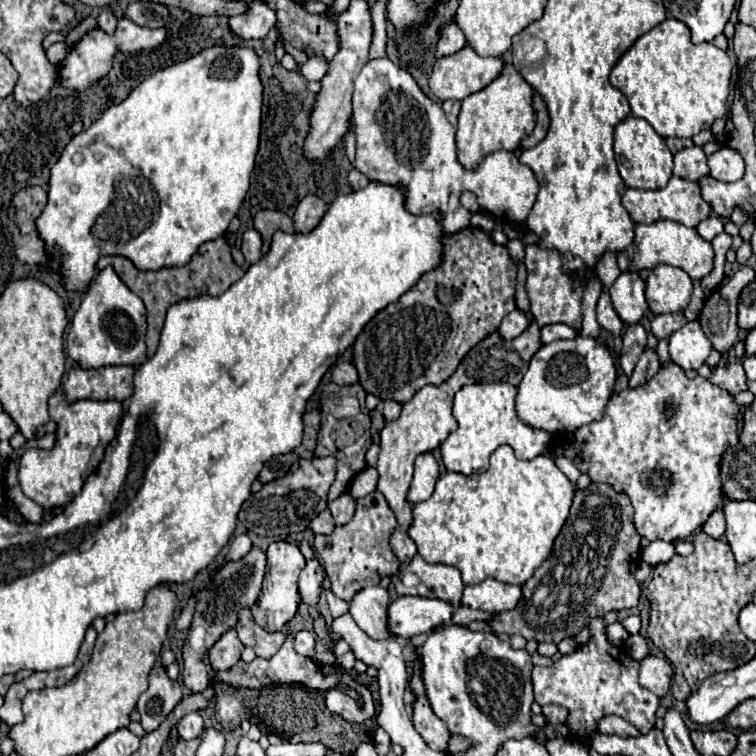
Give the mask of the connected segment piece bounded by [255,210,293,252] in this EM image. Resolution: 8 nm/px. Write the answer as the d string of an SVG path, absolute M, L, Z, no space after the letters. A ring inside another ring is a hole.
M261 210L255 216L255 230L261 234L263 238L263 252L267 252L269 244L271 244L271 236L275 230L283 230L283 232L293 232L293 222L287 214L283 212L275 212L275 210Z

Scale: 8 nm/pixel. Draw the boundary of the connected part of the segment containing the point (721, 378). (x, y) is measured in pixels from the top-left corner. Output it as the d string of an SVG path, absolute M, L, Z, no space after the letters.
M739 360L727 362L725 366L719 366L719 368L713 368L709 382L719 388L725 388L733 396L747 390L747 376L745 376L743 364Z

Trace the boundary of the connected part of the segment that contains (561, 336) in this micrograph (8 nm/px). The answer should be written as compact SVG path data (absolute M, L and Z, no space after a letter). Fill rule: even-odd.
M549 324L545 328L541 328L541 342L549 344L555 340L571 340L575 338L577 332L573 328L569 328L567 324Z

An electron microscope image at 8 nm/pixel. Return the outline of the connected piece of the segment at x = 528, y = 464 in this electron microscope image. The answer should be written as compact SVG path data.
M499 446L491 456L491 466L485 474L463 476L447 472L441 476L433 496L413 506L413 526L409 528L409 536L427 562L455 566L463 574L465 584L481 584L485 578L497 578L507 584L525 584L545 556L549 556L553 540L569 516L574 494L575 485L549 456L543 454L533 460L519 460L511 446Z

